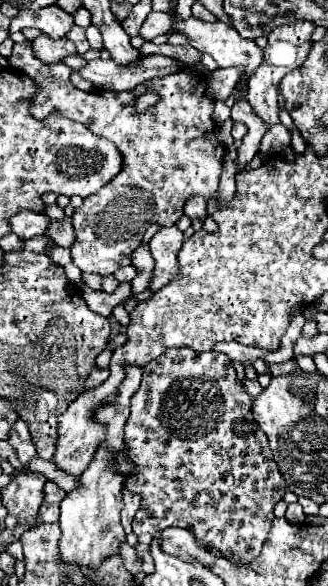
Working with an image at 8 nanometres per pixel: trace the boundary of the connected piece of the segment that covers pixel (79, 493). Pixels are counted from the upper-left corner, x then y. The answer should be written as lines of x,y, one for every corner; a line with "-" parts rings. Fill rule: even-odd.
129,367
127,377
119,387
119,399
117,403
103,405
97,409
95,417
97,421
107,425
107,439
99,445
93,461
89,467
81,473
81,485
79,489
67,493
67,497
61,501
61,541
59,541
59,555
65,563
75,563
81,567
97,567
105,557
113,557
119,553
119,547
125,543
125,531
119,521
119,513
123,509
121,499
121,485
123,477
113,473
109,465
113,463
115,453
123,451
123,425
129,419
129,399
137,391
141,383
141,367

